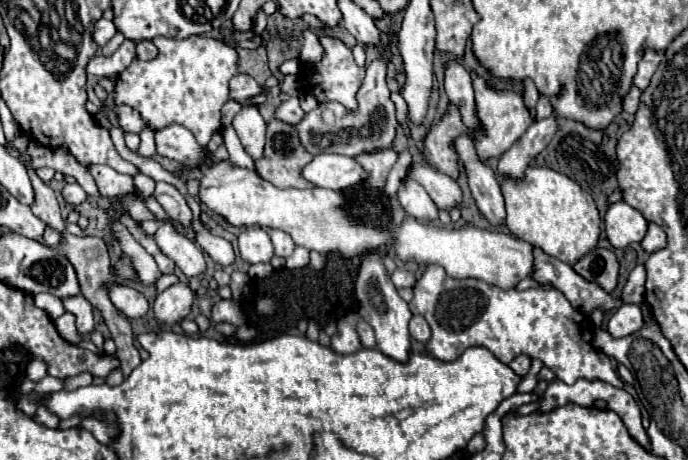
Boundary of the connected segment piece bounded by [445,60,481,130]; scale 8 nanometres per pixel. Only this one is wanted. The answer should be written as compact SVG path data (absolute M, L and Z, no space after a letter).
M449 62L447 72L445 72L445 92L451 100L453 106L461 112L461 120L469 130L477 130L479 118L477 118L477 108L475 108L475 96L473 96L473 86L471 86L471 76L463 68L461 62Z

